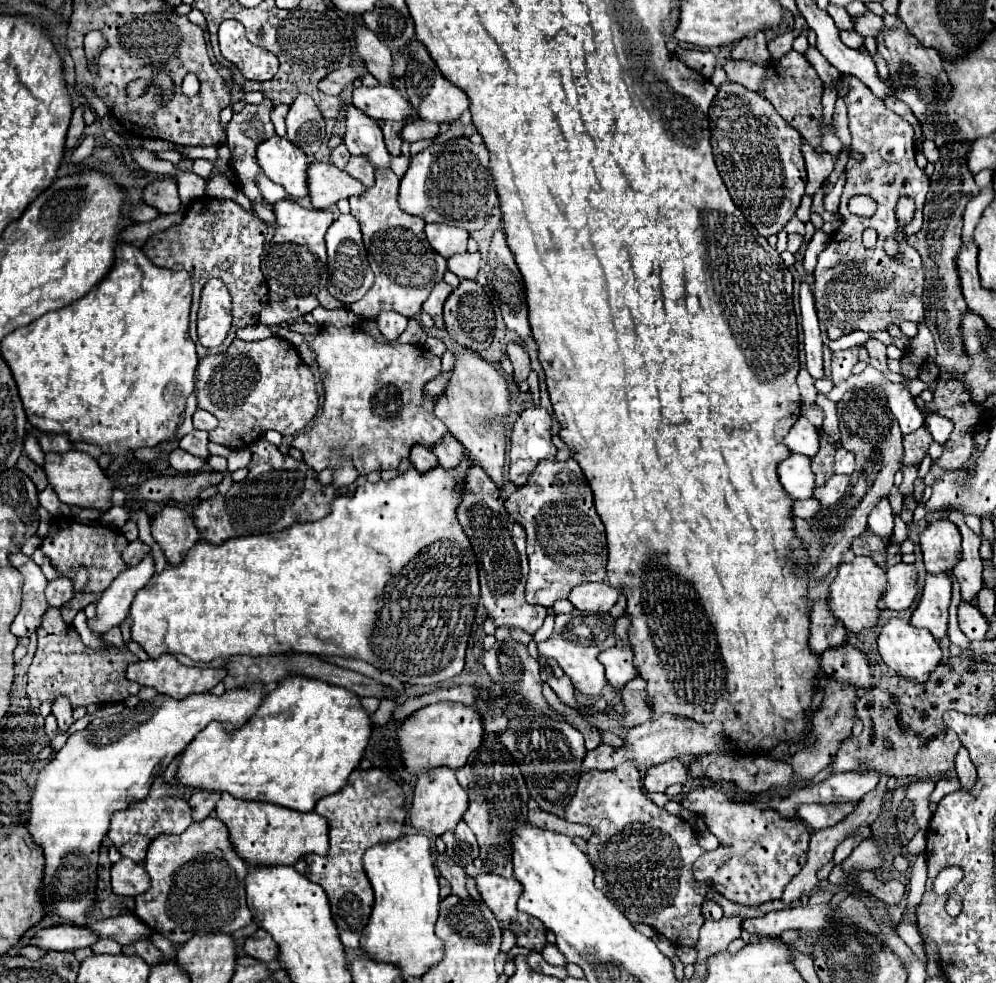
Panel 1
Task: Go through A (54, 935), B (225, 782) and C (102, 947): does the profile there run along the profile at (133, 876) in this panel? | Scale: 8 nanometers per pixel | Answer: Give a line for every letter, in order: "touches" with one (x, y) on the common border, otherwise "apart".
A: apart
B: apart
C: apart

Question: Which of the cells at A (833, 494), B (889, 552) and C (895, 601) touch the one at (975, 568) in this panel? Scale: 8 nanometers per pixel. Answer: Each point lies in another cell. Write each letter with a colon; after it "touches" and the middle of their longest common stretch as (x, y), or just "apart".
A: apart
B: apart
C: apart

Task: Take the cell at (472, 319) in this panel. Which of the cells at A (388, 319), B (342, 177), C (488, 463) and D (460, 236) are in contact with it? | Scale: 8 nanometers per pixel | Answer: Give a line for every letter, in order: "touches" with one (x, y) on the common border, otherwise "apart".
A: apart
B: apart
C: touches (472, 350)
D: apart

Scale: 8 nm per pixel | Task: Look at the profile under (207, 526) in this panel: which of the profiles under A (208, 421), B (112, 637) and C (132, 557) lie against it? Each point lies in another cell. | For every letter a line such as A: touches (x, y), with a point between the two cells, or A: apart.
A: apart
B: apart
C: apart

